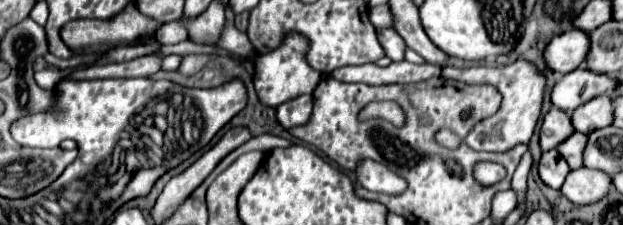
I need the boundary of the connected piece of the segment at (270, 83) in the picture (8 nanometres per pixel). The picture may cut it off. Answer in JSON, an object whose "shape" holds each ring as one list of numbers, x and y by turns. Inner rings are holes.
{"shape":[[288,32,284,36,284,42,276,50,256,58,256,64,254,64,256,72,254,72,252,82,256,88,258,100,264,106,278,108,280,104,294,100,302,94,312,94,312,90,318,86,322,74,308,64,306,52,308,52,308,38,304,38,302,34,296,34,296,32]]}

